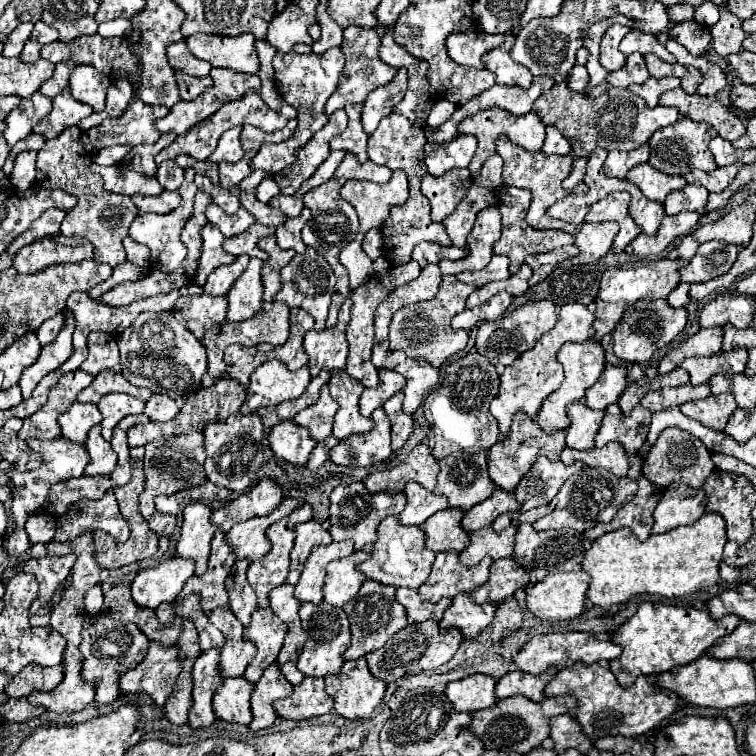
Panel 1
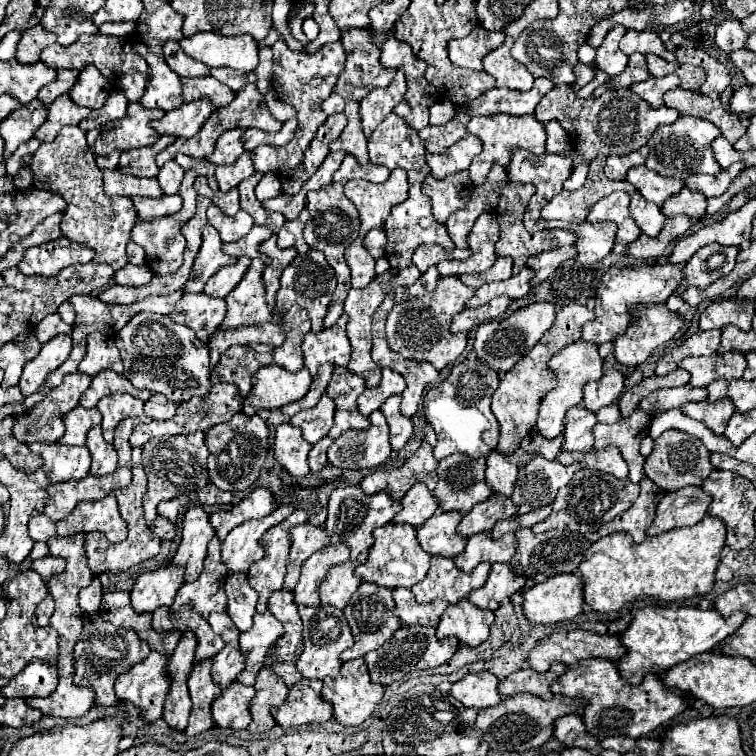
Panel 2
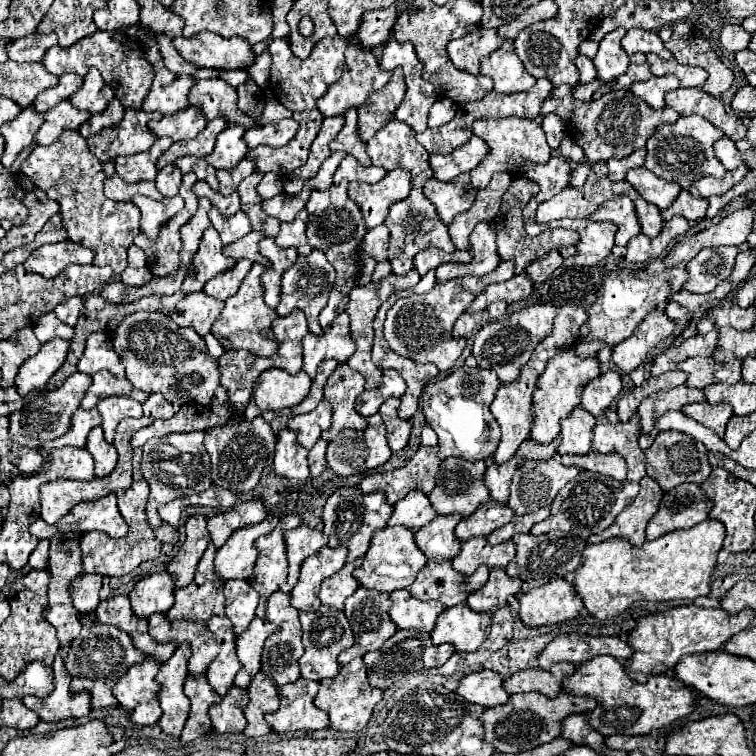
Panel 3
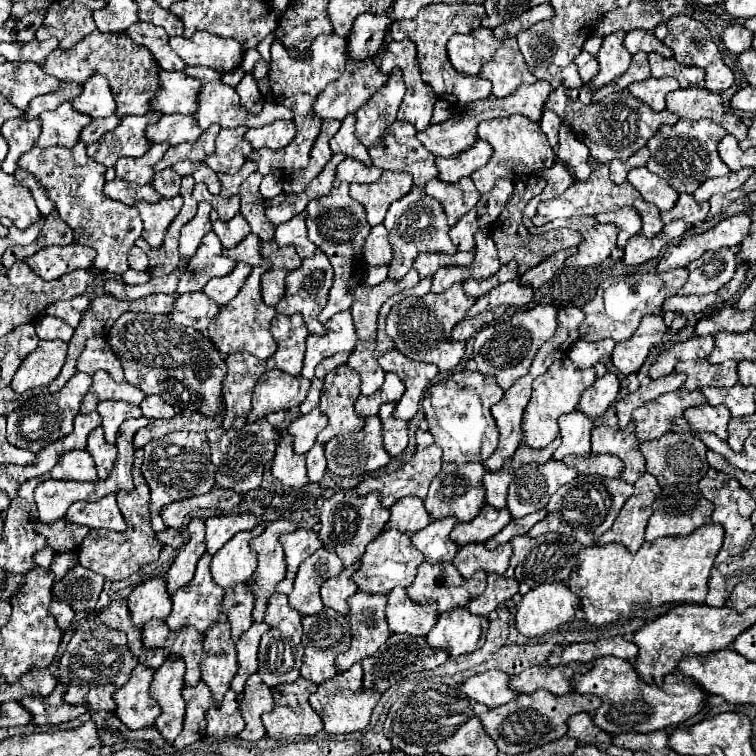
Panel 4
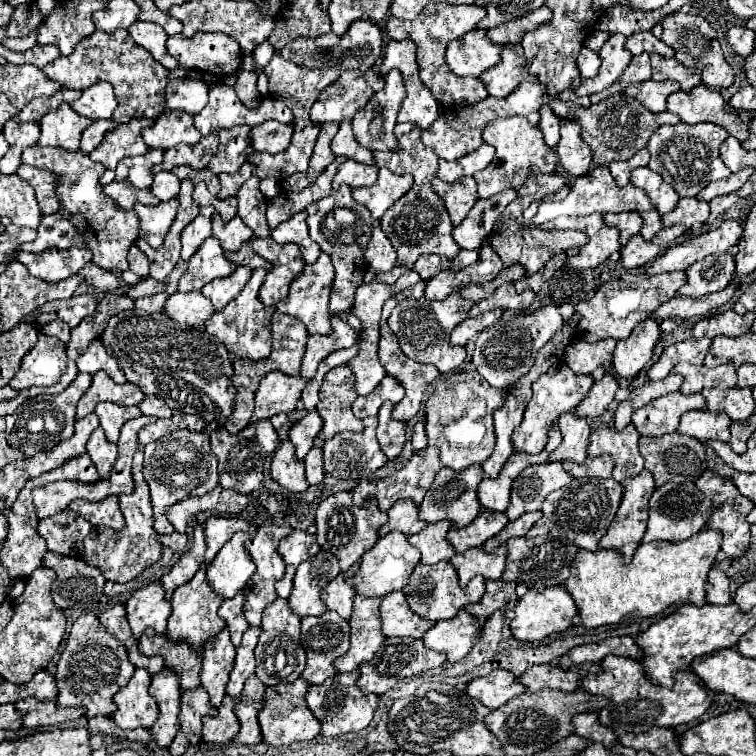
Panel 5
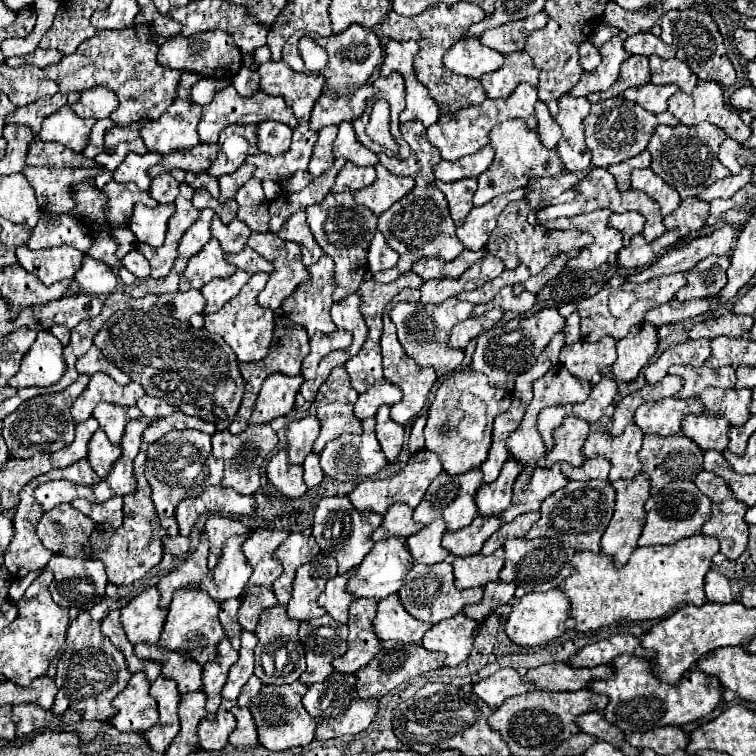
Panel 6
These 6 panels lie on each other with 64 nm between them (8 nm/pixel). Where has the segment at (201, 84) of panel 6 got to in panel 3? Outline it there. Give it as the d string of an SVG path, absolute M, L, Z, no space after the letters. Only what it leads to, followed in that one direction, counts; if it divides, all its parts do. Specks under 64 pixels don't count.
M154 39L142 44L141 50L154 68L154 84L142 104L142 110L162 114L174 114L178 110L184 110L188 106L188 90L194 85L193 77L177 75L165 68Z

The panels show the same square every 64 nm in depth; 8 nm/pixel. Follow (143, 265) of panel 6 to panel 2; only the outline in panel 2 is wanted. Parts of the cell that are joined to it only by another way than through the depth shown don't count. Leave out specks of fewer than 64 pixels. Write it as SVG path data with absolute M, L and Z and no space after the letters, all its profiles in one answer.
M128 240L128 244L126 244L126 252L128 252L128 262L130 262L130 264L140 266L140 264L146 262L146 252L144 252L144 248L138 246L136 242Z

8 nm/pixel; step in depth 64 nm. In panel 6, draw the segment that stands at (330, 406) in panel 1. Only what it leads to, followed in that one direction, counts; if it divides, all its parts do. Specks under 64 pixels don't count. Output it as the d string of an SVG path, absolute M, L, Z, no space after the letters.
M306 416L288 426L288 462L302 464L304 458L312 452L312 444L318 438L320 422L316 416Z

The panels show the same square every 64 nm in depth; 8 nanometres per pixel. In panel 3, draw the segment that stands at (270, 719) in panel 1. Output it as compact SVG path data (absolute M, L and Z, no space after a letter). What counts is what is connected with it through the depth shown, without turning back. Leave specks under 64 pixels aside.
M258 672L252 678L252 684L248 688L250 702L244 710L246 720L248 720L248 726L244 730L246 736L256 738L256 736L262 736L262 734L270 732L270 724L266 722L264 714L274 712L280 706L278 690L280 690L278 684L272 678L268 678L264 672Z

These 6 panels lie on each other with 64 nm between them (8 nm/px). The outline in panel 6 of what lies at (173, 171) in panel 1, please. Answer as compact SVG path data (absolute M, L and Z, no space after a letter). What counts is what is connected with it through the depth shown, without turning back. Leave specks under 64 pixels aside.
M162 172L158 174L154 180L152 180L152 186L148 190L148 194L160 202L160 204L168 204L168 202L174 202L176 200L176 194L178 194L178 182L168 174L168 172Z

